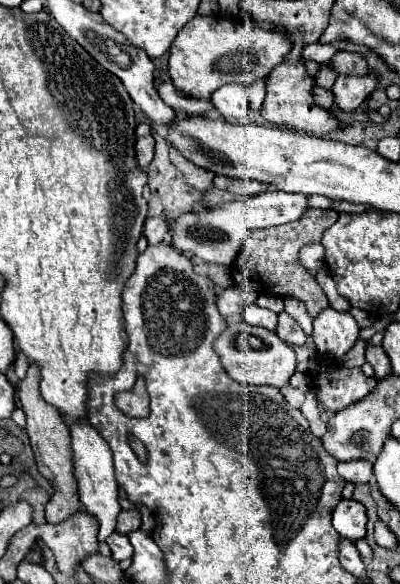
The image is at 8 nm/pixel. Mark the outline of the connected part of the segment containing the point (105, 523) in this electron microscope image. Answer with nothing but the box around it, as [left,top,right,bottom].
[71,421,121,541]

